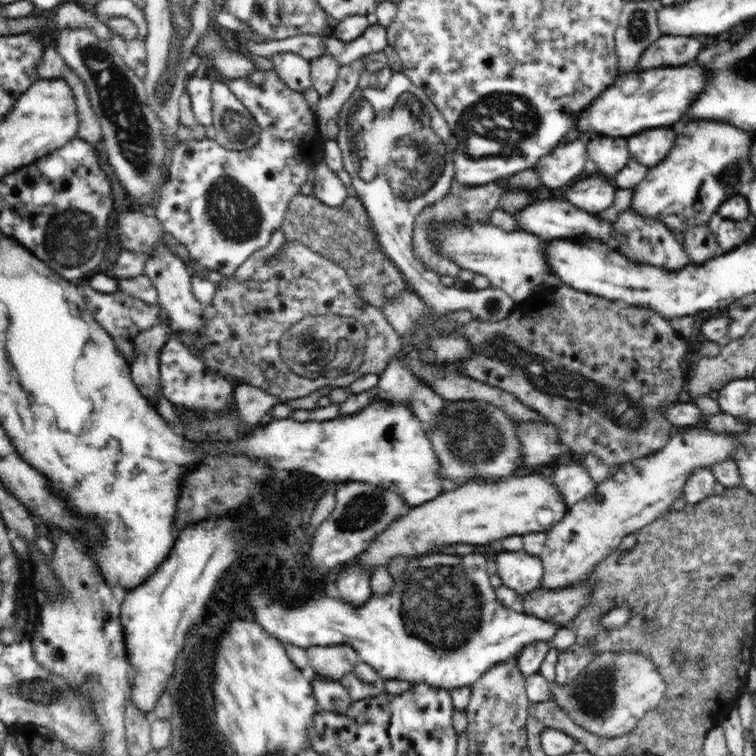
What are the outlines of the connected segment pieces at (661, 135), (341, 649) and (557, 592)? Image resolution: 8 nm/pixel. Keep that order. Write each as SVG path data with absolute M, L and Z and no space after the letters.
M660 127L630 135L627 138L630 156L648 168L657 166L672 150L677 131L678 127Z
M334 644L334 646L312 646L307 649L308 676L324 677L332 681L347 672L353 671L361 662L356 650L348 644Z
M591 584L563 589L542 589L538 587L521 595L521 610L536 615L542 620L569 626L578 611L587 605Z

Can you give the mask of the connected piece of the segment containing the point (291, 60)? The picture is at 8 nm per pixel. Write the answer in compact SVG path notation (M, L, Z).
M278 52L270 61L274 63L274 72L296 92L304 93L312 88L310 61L294 52Z

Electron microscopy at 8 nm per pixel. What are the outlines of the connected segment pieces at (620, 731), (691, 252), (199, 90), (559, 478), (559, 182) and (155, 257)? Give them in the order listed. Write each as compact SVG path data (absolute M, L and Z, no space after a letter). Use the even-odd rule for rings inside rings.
M601 652L600 656L595 656L592 663L565 685L551 683L552 699L560 708L563 708L570 720L590 734L610 741L617 741L622 735L629 734L636 729L637 724L646 718L647 712L654 710L661 703L666 693L666 681L662 680L658 665L651 658L637 652Z
M709 225L688 227L683 235L683 247L688 253L691 264L701 265L706 260L710 260L722 253Z
M190 76L185 92L188 92L190 96L196 122L202 126L213 124L211 81L208 77Z
M568 462L557 466L550 479L562 493L569 508L580 503L586 496L590 496L597 485L580 462Z
M582 137L565 142L550 154L542 156L534 170L544 186L562 188L571 186L585 172L588 159L587 139Z
M160 248L146 260L144 266L144 275L152 279L152 283L158 291L158 300L160 305L166 309L172 324L178 326L179 330L185 330L188 334L198 336L204 328L204 306L196 299L190 282L190 271L187 270L182 259L171 252L169 248Z

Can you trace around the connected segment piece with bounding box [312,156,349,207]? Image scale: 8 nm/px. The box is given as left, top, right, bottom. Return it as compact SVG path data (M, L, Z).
M320 156L315 170L312 196L321 200L324 204L337 207L348 198L348 188L340 181L336 172L327 165Z

